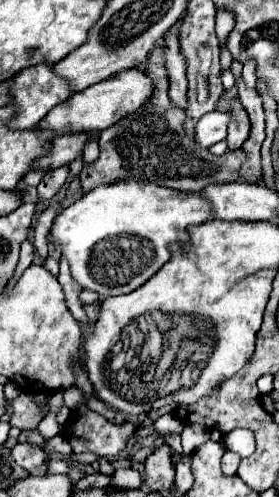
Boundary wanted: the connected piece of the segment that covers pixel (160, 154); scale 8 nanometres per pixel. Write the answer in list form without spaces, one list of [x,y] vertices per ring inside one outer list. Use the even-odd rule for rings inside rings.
[[[156,46],[148,58],[146,72],[154,80],[154,94],[150,104],[142,108],[142,116],[128,116],[118,124],[100,132],[100,158],[84,166],[80,172],[82,192],[88,194],[100,184],[110,184],[118,180],[136,180],[136,182],[150,182],[166,188],[174,188],[180,192],[202,192],[206,186],[212,184],[228,184],[244,180],[240,174],[242,164],[248,160],[244,150],[226,152],[224,156],[214,156],[208,148],[196,144],[196,140],[186,138],[186,112],[174,108],[168,98],[168,76],[166,76],[166,60],[164,48]],[[158,114],[158,116],[146,116]]]

